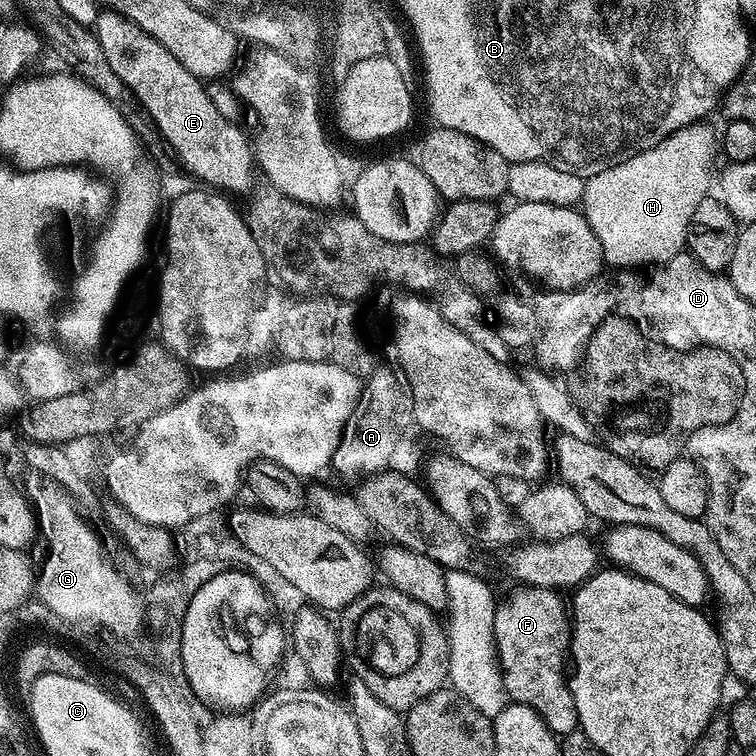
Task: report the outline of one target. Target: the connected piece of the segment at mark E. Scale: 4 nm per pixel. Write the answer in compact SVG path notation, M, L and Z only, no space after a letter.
M104 10L97 15L94 35L96 41L100 43L102 54L106 54L106 62L110 62L114 74L118 74L118 78L122 78L124 85L136 96L136 101L144 109L145 116L152 120L152 125L160 132L161 139L178 164L181 164L190 175L197 176L201 180L197 180L201 185L224 194L244 192L251 186L252 168L254 172L253 145L249 137L248 140L244 137L243 130L238 126L239 123L227 120L219 114L207 94L205 81L190 74L190 70L186 70L186 66L182 66L182 62L178 62L178 58L174 58L174 54L170 54L170 50L166 50L162 42L150 38L146 30L134 26L134 22L117 15L116 12Z

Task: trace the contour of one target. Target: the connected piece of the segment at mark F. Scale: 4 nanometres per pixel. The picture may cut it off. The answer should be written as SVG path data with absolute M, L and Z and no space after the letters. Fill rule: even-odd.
M527 586L519 590L512 602L503 603L494 614L496 659L504 674L509 701L530 706L556 737L563 738L578 728L578 710L566 679L570 612L559 591Z

